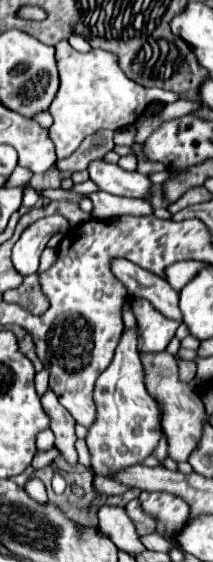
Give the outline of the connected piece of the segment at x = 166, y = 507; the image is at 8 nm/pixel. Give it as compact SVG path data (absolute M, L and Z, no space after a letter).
M142 494L140 504L144 510L158 518L158 534L166 538L176 534L188 520L188 504L174 494Z

